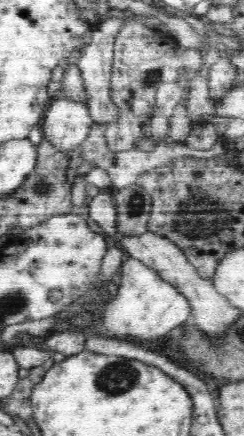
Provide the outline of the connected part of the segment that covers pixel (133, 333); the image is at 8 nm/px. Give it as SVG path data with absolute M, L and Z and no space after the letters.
M129 257L121 265L120 284L117 294L105 304L107 310L103 311L101 324L95 324L96 330L126 340L163 342L171 331L189 323L191 306L187 298L140 260Z

